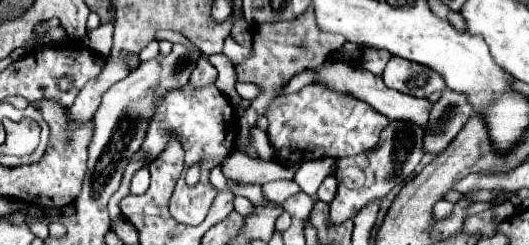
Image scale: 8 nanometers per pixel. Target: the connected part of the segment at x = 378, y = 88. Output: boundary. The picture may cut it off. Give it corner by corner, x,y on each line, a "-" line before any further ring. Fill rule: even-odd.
327,61
319,67
315,67
315,81
319,83
327,83
327,87
335,89
335,91
345,91
345,93
351,93
353,97
369,103
375,111
383,113
387,119
391,121
409,121
409,123
415,123
419,127
427,127
427,119
429,119
429,113
431,113
431,107
433,103
429,99
415,99
413,95
403,95
395,89
389,89
381,77
377,75
371,75
369,71
365,69
353,69
351,65
347,63
341,63
341,61

